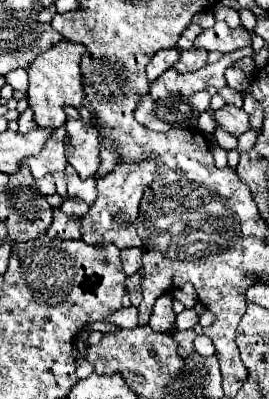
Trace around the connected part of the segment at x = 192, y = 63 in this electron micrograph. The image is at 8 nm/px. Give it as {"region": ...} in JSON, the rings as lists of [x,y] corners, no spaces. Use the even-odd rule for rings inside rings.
{"region":[[[190,49],[190,51],[182,51],[180,59],[174,63],[174,69],[178,69],[180,73],[188,73],[188,71],[198,71],[206,65],[206,57],[208,53],[204,53],[204,49]]]}

